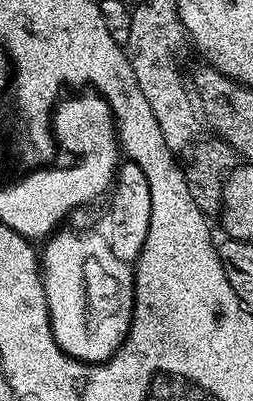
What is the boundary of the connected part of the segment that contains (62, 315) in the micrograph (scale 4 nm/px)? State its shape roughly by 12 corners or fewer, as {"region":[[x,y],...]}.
{"region":[[98,234],[41,248],[51,329],[84,364],[131,328],[135,273]]}

